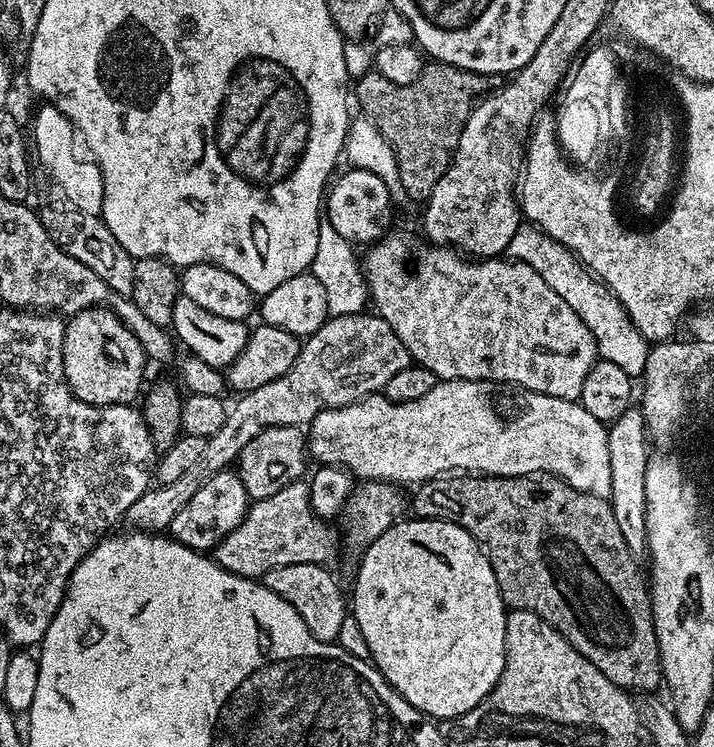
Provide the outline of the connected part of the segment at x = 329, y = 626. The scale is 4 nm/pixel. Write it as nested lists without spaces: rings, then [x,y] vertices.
[[[291,564],[278,566],[278,570],[270,570],[262,577],[262,583],[274,590],[278,598],[286,598],[294,610],[298,610],[298,618],[306,622],[310,634],[327,644],[339,641],[342,622],[346,615],[346,592],[340,589],[340,584],[328,573],[323,564]]]

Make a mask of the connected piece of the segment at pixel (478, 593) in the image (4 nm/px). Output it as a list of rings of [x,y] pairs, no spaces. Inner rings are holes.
[[[401,519],[379,536],[372,544],[364,549],[359,557],[360,569],[356,572],[356,585],[350,588],[350,615],[358,622],[358,627],[362,629],[362,634],[366,637],[366,646],[371,663],[384,675],[387,682],[395,692],[410,706],[414,706],[418,711],[424,713],[425,717],[436,722],[447,722],[455,716],[466,714],[466,710],[474,710],[486,694],[498,682],[498,678],[504,669],[504,659],[506,658],[506,622],[508,612],[502,594],[498,590],[498,582],[494,578],[494,570],[490,566],[488,557],[484,554],[484,549],[477,544],[474,537],[462,526],[452,524],[449,520],[412,520]]]

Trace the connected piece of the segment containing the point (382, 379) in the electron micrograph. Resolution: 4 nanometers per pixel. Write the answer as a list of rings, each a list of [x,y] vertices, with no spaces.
[[[368,313],[329,317],[314,335],[307,337],[301,343],[298,358],[295,359],[291,370],[282,377],[274,379],[273,382],[266,383],[265,386],[258,386],[256,390],[243,393],[237,399],[239,401],[231,405],[226,422],[222,424],[221,429],[208,439],[205,453],[198,458],[196,465],[188,467],[177,481],[160,484],[145,491],[143,496],[138,498],[133,506],[130,506],[125,521],[130,522],[131,527],[141,528],[153,534],[167,531],[170,522],[174,520],[179,510],[182,510],[186,503],[194,498],[195,491],[200,490],[203,483],[208,482],[214,475],[229,469],[239,459],[242,448],[247,442],[256,438],[262,430],[286,425],[306,426],[326,408],[341,408],[383,391],[386,382],[390,382],[394,375],[411,367],[412,359],[401,339],[394,334],[394,330],[390,329],[389,323],[379,314],[370,313],[370,315]]]

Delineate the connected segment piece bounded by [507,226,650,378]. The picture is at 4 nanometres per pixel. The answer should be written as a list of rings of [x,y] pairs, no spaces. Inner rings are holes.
[[[521,226],[514,238],[510,238],[507,255],[511,259],[521,260],[526,266],[534,266],[534,270],[542,274],[546,286],[550,286],[550,290],[554,290],[554,294],[563,298],[570,310],[574,310],[574,314],[578,314],[578,318],[586,322],[586,330],[594,334],[599,359],[614,362],[614,366],[626,370],[628,376],[643,377],[650,341],[636,329],[630,314],[626,314],[622,302],[618,302],[618,298],[605,286],[604,281],[597,280],[566,246],[545,236],[540,228]]]

